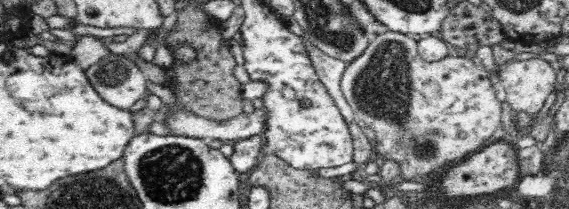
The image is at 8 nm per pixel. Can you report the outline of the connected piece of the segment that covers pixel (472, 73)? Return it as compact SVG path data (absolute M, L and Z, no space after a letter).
M391 30L378 34L371 42L368 42L365 50L363 50L357 58L353 58L353 60L348 63L339 80L341 93L343 93L343 98L349 103L353 111L354 120L361 125L372 128L376 132L376 141L373 143L376 147L375 152L381 154L380 156L383 158L396 159L402 168L401 174L404 180L412 180L415 177L420 179L425 175L432 176L434 173L439 172L442 167L457 163L458 159L465 158L466 155L469 155L479 147L485 146L486 143L493 140L496 130L500 126L499 120L501 120L501 101L497 99L491 79L488 77L489 70L483 65L477 66L477 63L473 63L469 56L453 57L447 55L441 60L432 63L424 61L419 56L417 44L418 42L415 41L415 38L411 38L409 34Z

